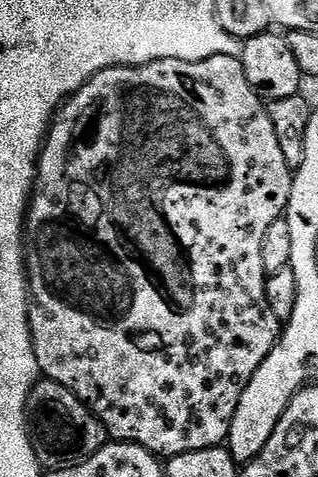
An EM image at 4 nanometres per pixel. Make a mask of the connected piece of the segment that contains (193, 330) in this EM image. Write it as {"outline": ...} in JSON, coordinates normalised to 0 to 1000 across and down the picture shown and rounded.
{"outline":[[[676,117],[623,130],[487,126],[469,134],[336,143],[296,155],[283,172],[258,178],[239,195],[192,218],[186,235],[164,247],[151,283],[138,287],[138,308],[126,312],[126,335],[113,344],[113,384],[101,388],[101,417],[75,463],[75,543],[88,564],[97,629],[88,639],[88,673],[107,725],[107,751],[119,751],[129,790],[182,801],[182,809],[208,809],[208,818],[233,824],[314,878],[321,893],[340,904],[355,925],[431,931],[459,945],[484,950],[497,960],[538,960],[610,943],[695,937],[723,910],[723,893],[736,885],[736,860],[748,860],[748,843],[761,843],[761,826],[774,809],[786,809],[786,792],[811,784],[811,767],[824,767],[824,759],[849,751],[849,734],[862,734],[862,725],[881,713],[887,675],[874,658],[862,658],[862,650],[849,646],[849,625],[836,625],[836,591],[849,574],[836,566],[836,547],[824,541],[824,516],[836,516],[836,491],[849,474],[862,474],[862,465],[896,459],[918,405],[921,367],[921,352],[887,325],[887,306],[874,300],[862,256],[849,256],[843,218],[808,197],[799,180],[786,180],[752,117]]]}

